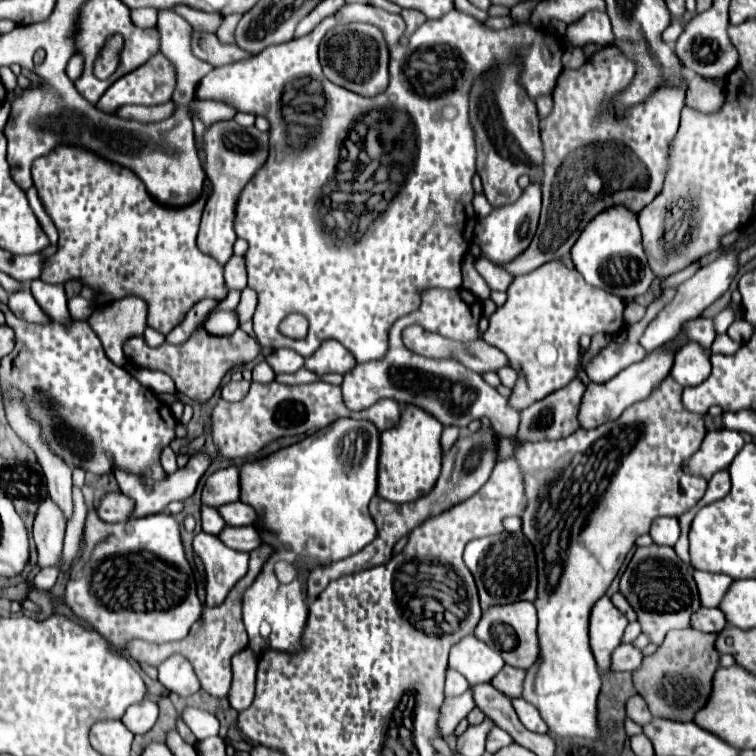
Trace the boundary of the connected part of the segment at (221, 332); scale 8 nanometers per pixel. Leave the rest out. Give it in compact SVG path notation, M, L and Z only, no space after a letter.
M217 310L217 312L211 312L205 326L209 328L209 332L215 332L215 336L225 336L225 334L231 334L239 328L237 318L239 316L235 310Z

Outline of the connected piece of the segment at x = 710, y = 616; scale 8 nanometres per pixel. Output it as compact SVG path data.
M701 608L697 616L693 616L693 628L701 632L715 632L719 634L727 626L725 614L719 608Z

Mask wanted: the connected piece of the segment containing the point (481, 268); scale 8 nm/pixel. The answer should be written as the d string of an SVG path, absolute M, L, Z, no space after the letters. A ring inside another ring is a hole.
M477 258L475 268L483 276L483 280L489 284L491 290L505 292L509 288L509 284L513 282L513 276L505 268L497 268L495 264L489 264L489 260L485 260L485 258Z

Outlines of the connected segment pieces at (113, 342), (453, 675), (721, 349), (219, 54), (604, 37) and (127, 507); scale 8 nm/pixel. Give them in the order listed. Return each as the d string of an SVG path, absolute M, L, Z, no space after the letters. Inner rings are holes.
M125 296L111 304L101 304L89 316L91 328L97 332L105 354L113 364L127 364L123 342L129 336L143 334L147 326L147 302L139 296Z
M447 668L445 696L459 696L461 692L465 692L465 688L469 688L469 682L465 680L465 676L461 676L457 670L449 670Z
M723 334L723 336L717 336L717 338L715 338L715 342L713 342L713 346L711 346L711 352L733 354L733 352L737 352L741 346L743 346L741 342L735 342L735 340L731 340L729 336Z
M193 32L191 52L201 60L215 62L215 66L225 66L249 56L245 54L245 50L237 48L235 44L225 44L215 34L209 32Z
M591 10L581 20L567 26L565 38L569 40L569 46L581 48L587 42L609 44L614 40L614 35L608 15L599 10Z
M107 492L101 496L97 504L97 516L103 522L125 522L129 520L129 512L133 510L133 502L121 492Z

